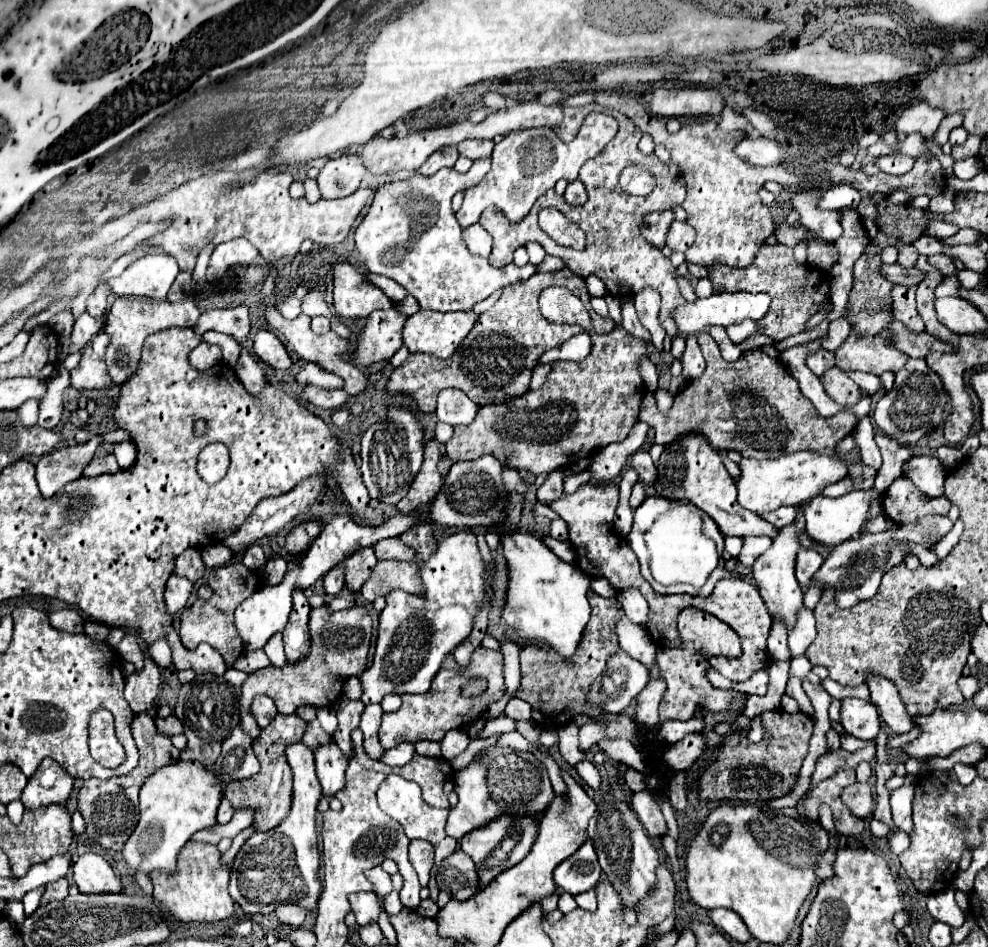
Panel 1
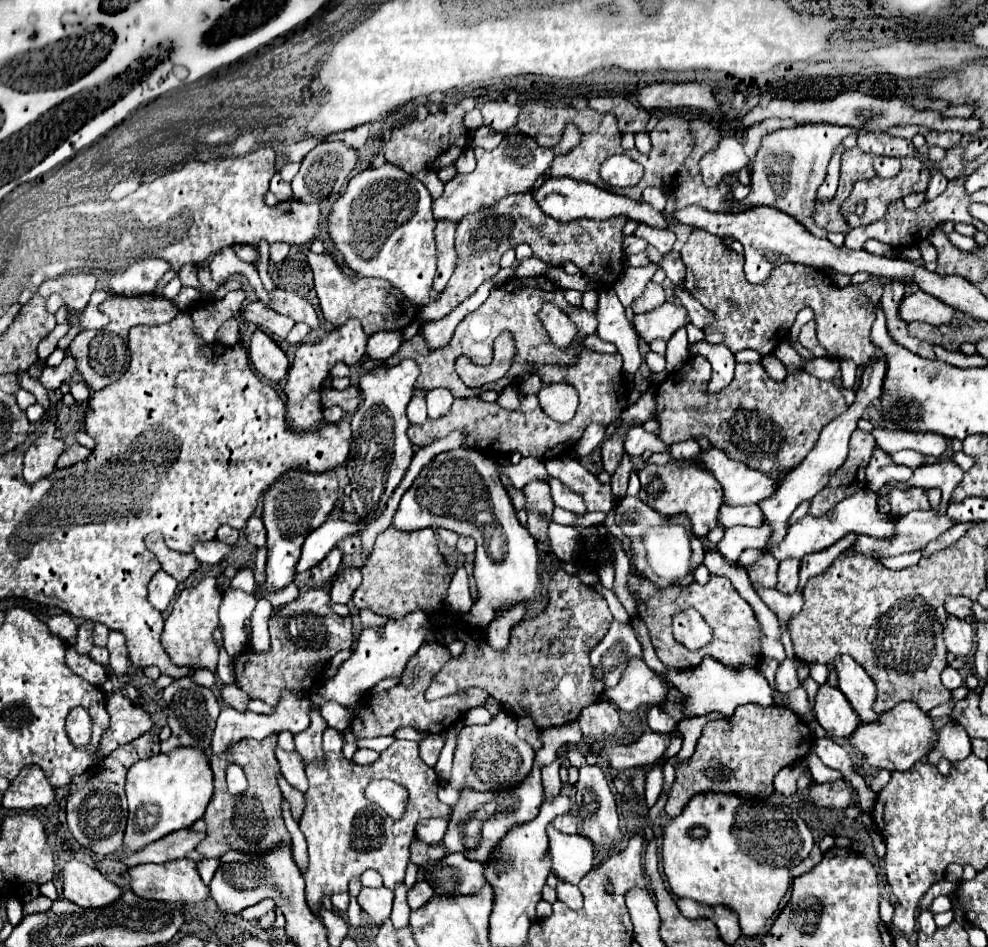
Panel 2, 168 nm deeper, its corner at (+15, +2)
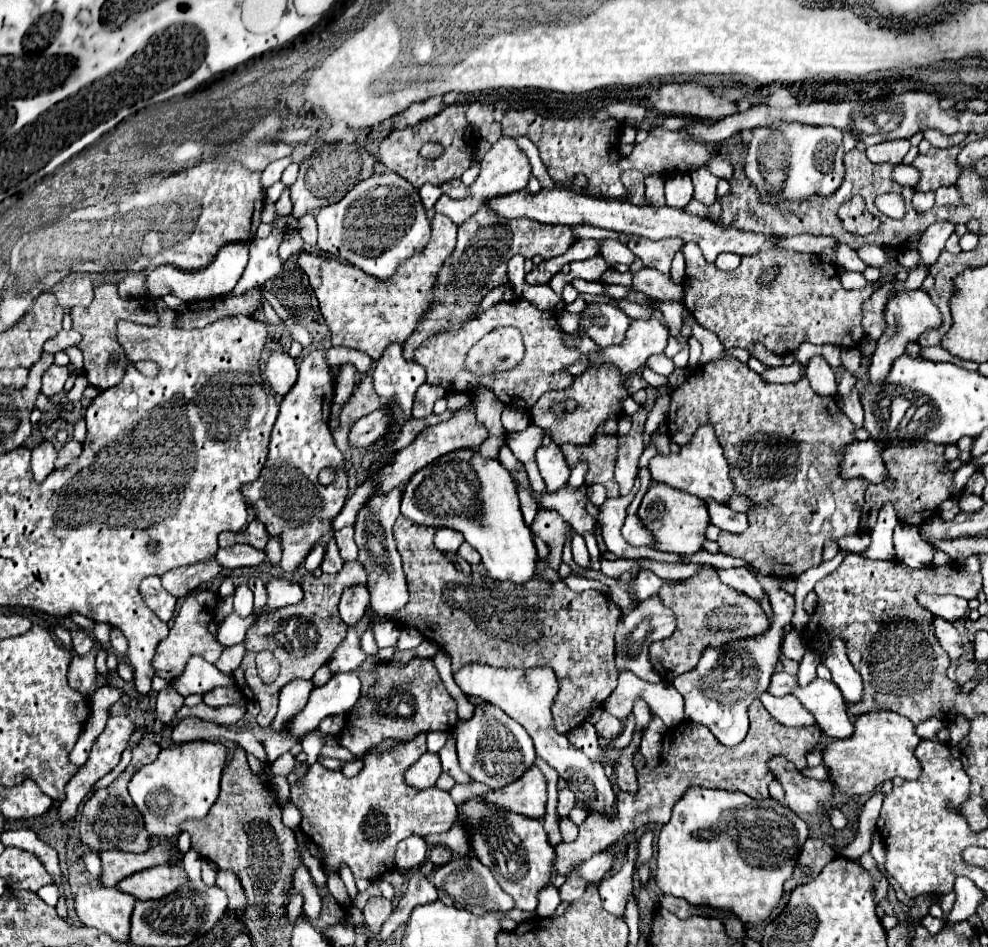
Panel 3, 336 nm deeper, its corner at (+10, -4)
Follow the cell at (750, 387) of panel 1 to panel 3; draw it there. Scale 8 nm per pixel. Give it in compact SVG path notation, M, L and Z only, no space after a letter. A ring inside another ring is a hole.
M718 360L718 362L708 362L704 366L700 366L698 372L690 374L688 380L672 390L672 404L670 404L670 412L668 412L668 430L670 430L670 438L684 446L690 442L694 430L698 430L702 424L706 422L712 422L714 430L716 430L716 436L718 436L718 442L720 446L724 448L724 458L728 460L728 464L732 468L736 468L736 472L730 472L730 478L734 482L734 490L738 490L740 496L746 496L750 498L754 504L754 510L748 510L748 518L750 518L750 526L746 532L742 534L726 534L726 532L720 532L718 536L718 546L720 546L720 554L726 554L726 556L734 556L734 558L742 558L746 562L750 562L754 568L758 568L764 576L784 576L784 578L796 578L800 576L802 572L806 572L808 568L812 566L818 566L822 562L822 546L826 540L830 538L842 538L842 536L848 536L848 534L856 534L858 532L858 522L860 522L860 506L864 504L864 490L868 486L866 480L862 478L854 478L854 480L844 480L838 476L838 456L836 456L836 450L840 450L844 444L848 446L850 442L854 442L854 424L842 414L842 410L838 408L836 400L834 398L824 398L824 396L818 396L806 378L798 380L798 382L792 382L792 384L766 384L756 372L752 372L746 364L742 364L740 360Z

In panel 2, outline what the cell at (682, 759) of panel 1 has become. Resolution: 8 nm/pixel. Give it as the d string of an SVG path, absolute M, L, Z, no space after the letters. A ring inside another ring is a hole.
M645 732L637 742L629 746L611 746L599 754L587 754L589 764L599 764L601 758L607 760L615 770L625 770L633 766L655 766L665 750L669 748L669 734Z

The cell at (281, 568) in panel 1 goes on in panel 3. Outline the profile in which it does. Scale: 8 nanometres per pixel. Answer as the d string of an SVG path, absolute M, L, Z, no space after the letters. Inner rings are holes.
M270 536L270 542L268 542L266 550L268 550L266 554L270 556L268 562L280 562L280 558L282 558L282 546L280 546L280 538L278 536Z

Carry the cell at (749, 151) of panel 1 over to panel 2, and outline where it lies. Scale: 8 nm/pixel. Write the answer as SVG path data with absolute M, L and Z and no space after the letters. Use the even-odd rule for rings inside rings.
M725 136L719 146L701 158L701 172L707 186L715 186L725 174L739 172L749 164L749 156L743 152L743 144L735 136Z

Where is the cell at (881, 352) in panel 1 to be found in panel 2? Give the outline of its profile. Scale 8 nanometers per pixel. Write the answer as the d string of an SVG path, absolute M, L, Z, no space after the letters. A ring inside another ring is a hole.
M699 228L691 234L689 242L681 250L681 260L687 266L685 288L717 318L713 328L705 328L705 340L709 344L725 344L731 352L753 348L767 356L785 340L797 312L805 306L811 306L815 312L819 344L831 358L853 360L857 366L865 366L879 358L881 350L871 342L871 326L875 322L875 306L879 304L883 288L875 278L859 286L839 288L823 270L789 262L779 264L771 272L769 280L751 284L745 280L743 254L727 250L719 236L711 236L711 232ZM859 292L865 292L873 306L861 306L857 302ZM729 300L733 300L735 306L731 306Z

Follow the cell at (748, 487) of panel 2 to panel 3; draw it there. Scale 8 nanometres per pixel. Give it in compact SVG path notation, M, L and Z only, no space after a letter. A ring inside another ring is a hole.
M710 424L700 426L696 430L696 434L692 436L692 440L686 446L682 446L678 454L654 456L648 470L650 470L650 476L654 482L678 488L678 490L694 494L698 498L714 498L716 502L724 504L734 494L734 486L728 476L728 462L722 454L722 448L720 448L720 444L714 436L714 428Z

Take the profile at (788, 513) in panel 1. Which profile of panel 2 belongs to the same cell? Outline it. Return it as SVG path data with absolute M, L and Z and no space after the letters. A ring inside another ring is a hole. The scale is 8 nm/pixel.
M723 504L719 510L719 524L725 528L731 526L761 526L763 524L763 512L757 504L751 506L729 506Z

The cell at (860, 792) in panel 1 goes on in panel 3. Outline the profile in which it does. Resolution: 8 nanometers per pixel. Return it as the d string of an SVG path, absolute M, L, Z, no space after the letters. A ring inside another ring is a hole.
M772 758L768 766L784 788L786 806L796 814L820 812L834 796L832 784L828 780L820 782L802 776L792 762L786 762L786 758Z

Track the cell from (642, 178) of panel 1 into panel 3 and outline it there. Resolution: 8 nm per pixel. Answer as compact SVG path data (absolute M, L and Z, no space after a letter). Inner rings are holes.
M626 170L624 178L622 178L626 190L628 190L628 202L636 204L636 206L644 206L646 204L646 196L644 196L644 174L638 170Z

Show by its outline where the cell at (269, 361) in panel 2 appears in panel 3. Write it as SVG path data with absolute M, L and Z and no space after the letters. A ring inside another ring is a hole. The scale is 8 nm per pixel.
M272 352L264 364L264 374L266 374L272 390L278 392L280 396L284 396L296 384L298 364L284 352Z

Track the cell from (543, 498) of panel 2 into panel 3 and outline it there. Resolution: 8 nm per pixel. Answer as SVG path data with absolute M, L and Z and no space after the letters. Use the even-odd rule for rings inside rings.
M542 510L538 512L534 524L530 526L532 532L536 532L546 544L548 544L548 558L538 564L536 576L532 578L534 586L528 592L526 586L510 586L508 582L494 582L486 574L480 572L458 572L456 566L440 552L434 548L434 528L432 526L418 526L410 522L408 518L400 515L394 524L394 539L398 552L404 562L404 574L408 580L408 590L410 590L410 602L394 614L394 620L400 622L402 626L414 626L424 634L424 638L436 642L444 652L450 654L452 658L452 670L456 672L458 668L470 664L470 662L482 662L488 666L496 668L534 668L534 666L550 666L556 672L560 690L551 707L556 730L560 734L566 734L568 730L580 726L582 722L588 720L590 706L594 700L604 702L612 690L616 688L618 680L618 670L614 666L614 632L616 624L622 616L620 608L610 600L610 612L608 612L608 596L602 592L584 592L576 594L572 592L566 584L540 584L542 572L546 568L558 570L562 564L562 546L566 540L566 534L570 532L570 526L562 520L562 516L554 510Z

